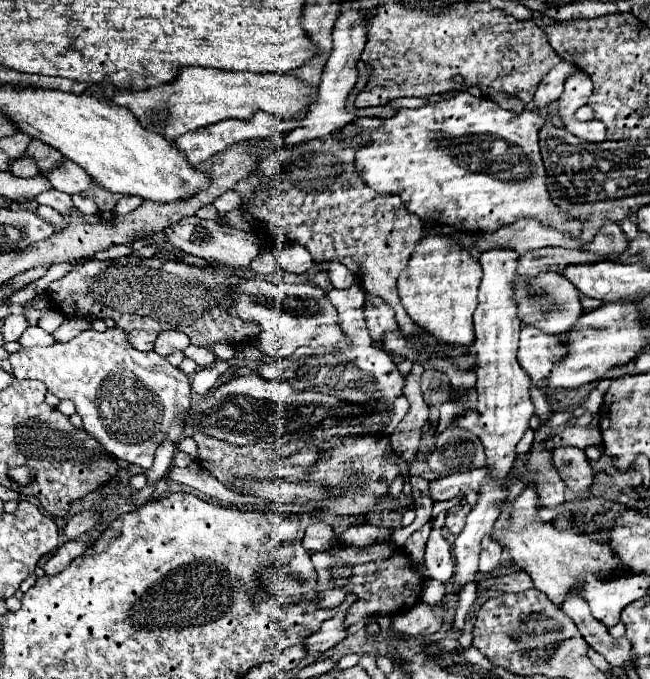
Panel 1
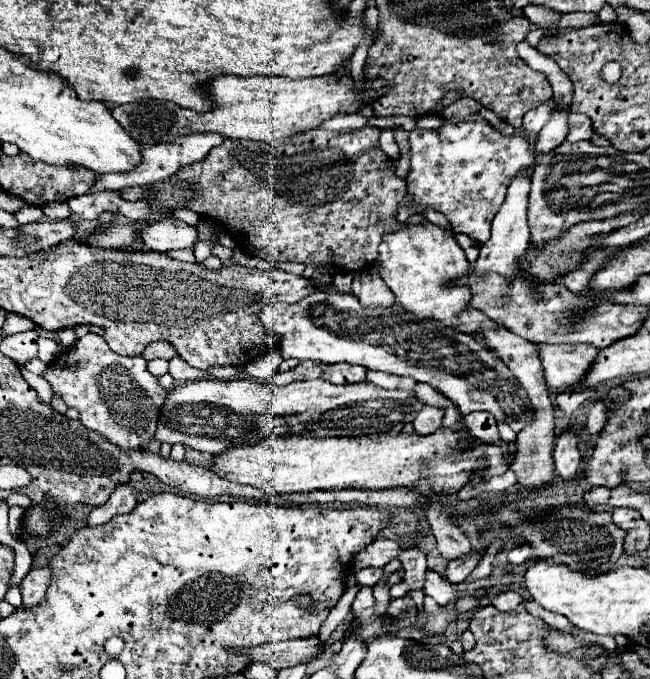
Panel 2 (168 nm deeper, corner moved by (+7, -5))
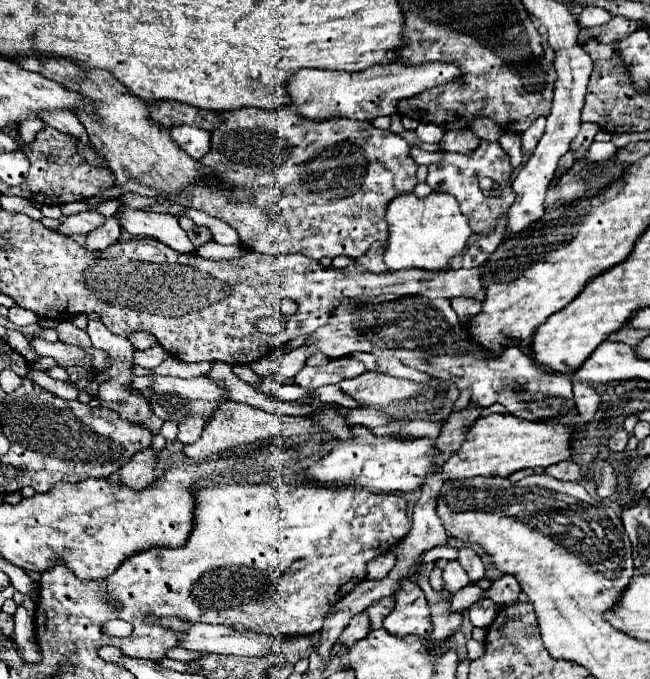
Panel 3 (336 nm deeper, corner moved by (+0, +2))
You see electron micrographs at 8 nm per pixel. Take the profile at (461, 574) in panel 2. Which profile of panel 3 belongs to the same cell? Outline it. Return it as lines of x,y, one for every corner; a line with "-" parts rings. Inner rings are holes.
448,561
442,575
444,575
444,585
450,593
456,593
458,589
462,589
470,583
470,577
466,577
466,573
458,561

